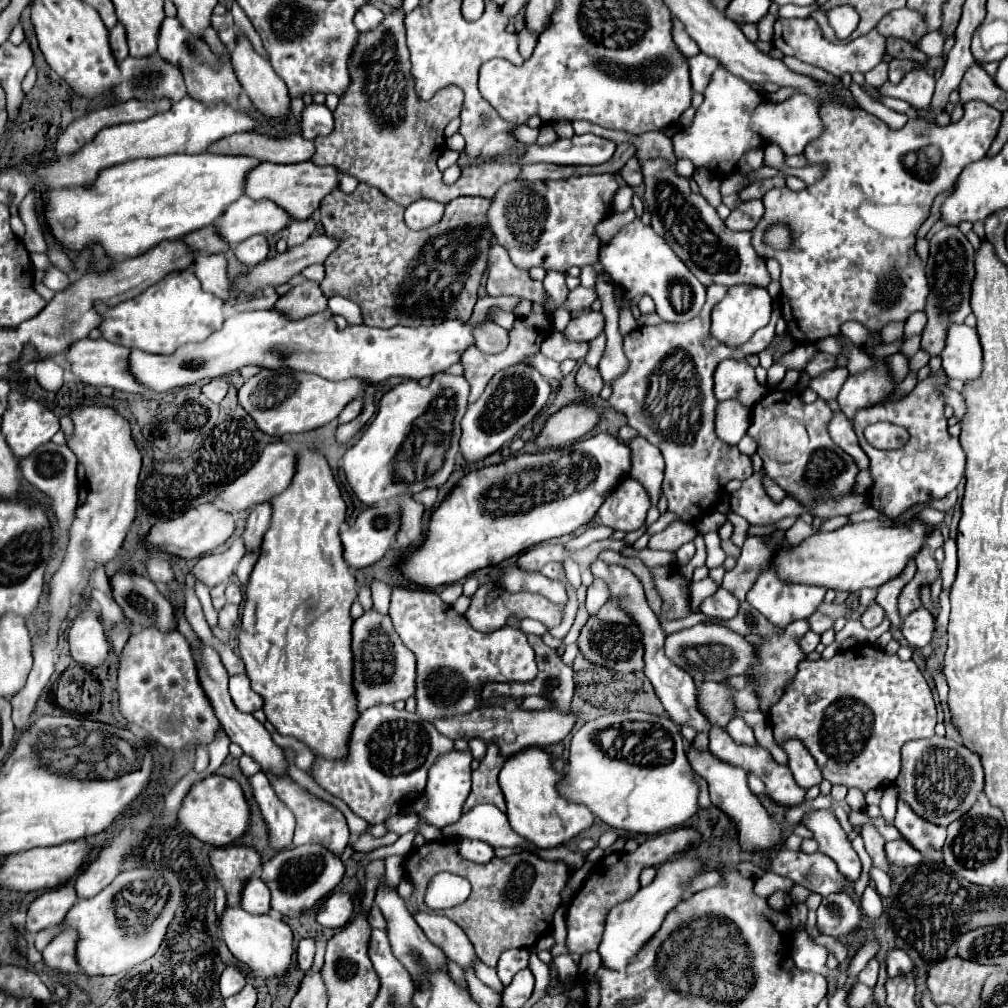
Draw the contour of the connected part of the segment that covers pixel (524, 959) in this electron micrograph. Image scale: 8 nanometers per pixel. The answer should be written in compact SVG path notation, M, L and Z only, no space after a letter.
M508 949L498 959L498 965L496 965L498 979L502 981L504 987L508 987L514 973L518 973L526 967L528 967L528 949Z

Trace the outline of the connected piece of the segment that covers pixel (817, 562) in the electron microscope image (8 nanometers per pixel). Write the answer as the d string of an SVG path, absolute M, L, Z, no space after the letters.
M868 521L868 523L854 523L854 525L844 525L832 533L818 533L796 545L794 549L780 551L778 557L774 559L774 565L778 569L778 575L784 581L798 581L802 585L826 585L828 589L836 591L860 591L864 587L880 587L886 581L898 577L902 569L908 565L910 559L914 559L922 547L926 545L926 537L932 531L932 525L920 523L920 521L910 521L910 523L892 523L892 521Z

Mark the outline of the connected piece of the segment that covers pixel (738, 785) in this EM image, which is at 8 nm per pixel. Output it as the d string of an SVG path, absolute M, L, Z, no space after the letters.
M694 743L688 747L688 761L694 767L694 771L708 781L712 803L718 809L722 809L728 815L728 819L732 821L732 825L736 827L740 849L744 853L770 851L770 849L776 849L778 847L778 843L782 841L782 829L780 829L778 823L772 821L772 817L768 815L768 811L762 807L760 799L750 791L746 771L742 771L740 767L734 767L734 765L730 765L726 761L720 761L708 749L698 751L694 747Z

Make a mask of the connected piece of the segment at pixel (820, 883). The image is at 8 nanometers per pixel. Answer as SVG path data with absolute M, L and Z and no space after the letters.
M780 849L772 853L770 871L792 879L794 883L820 893L822 897L840 893L848 887L848 879L838 871L836 863L822 853L794 853L790 849Z

